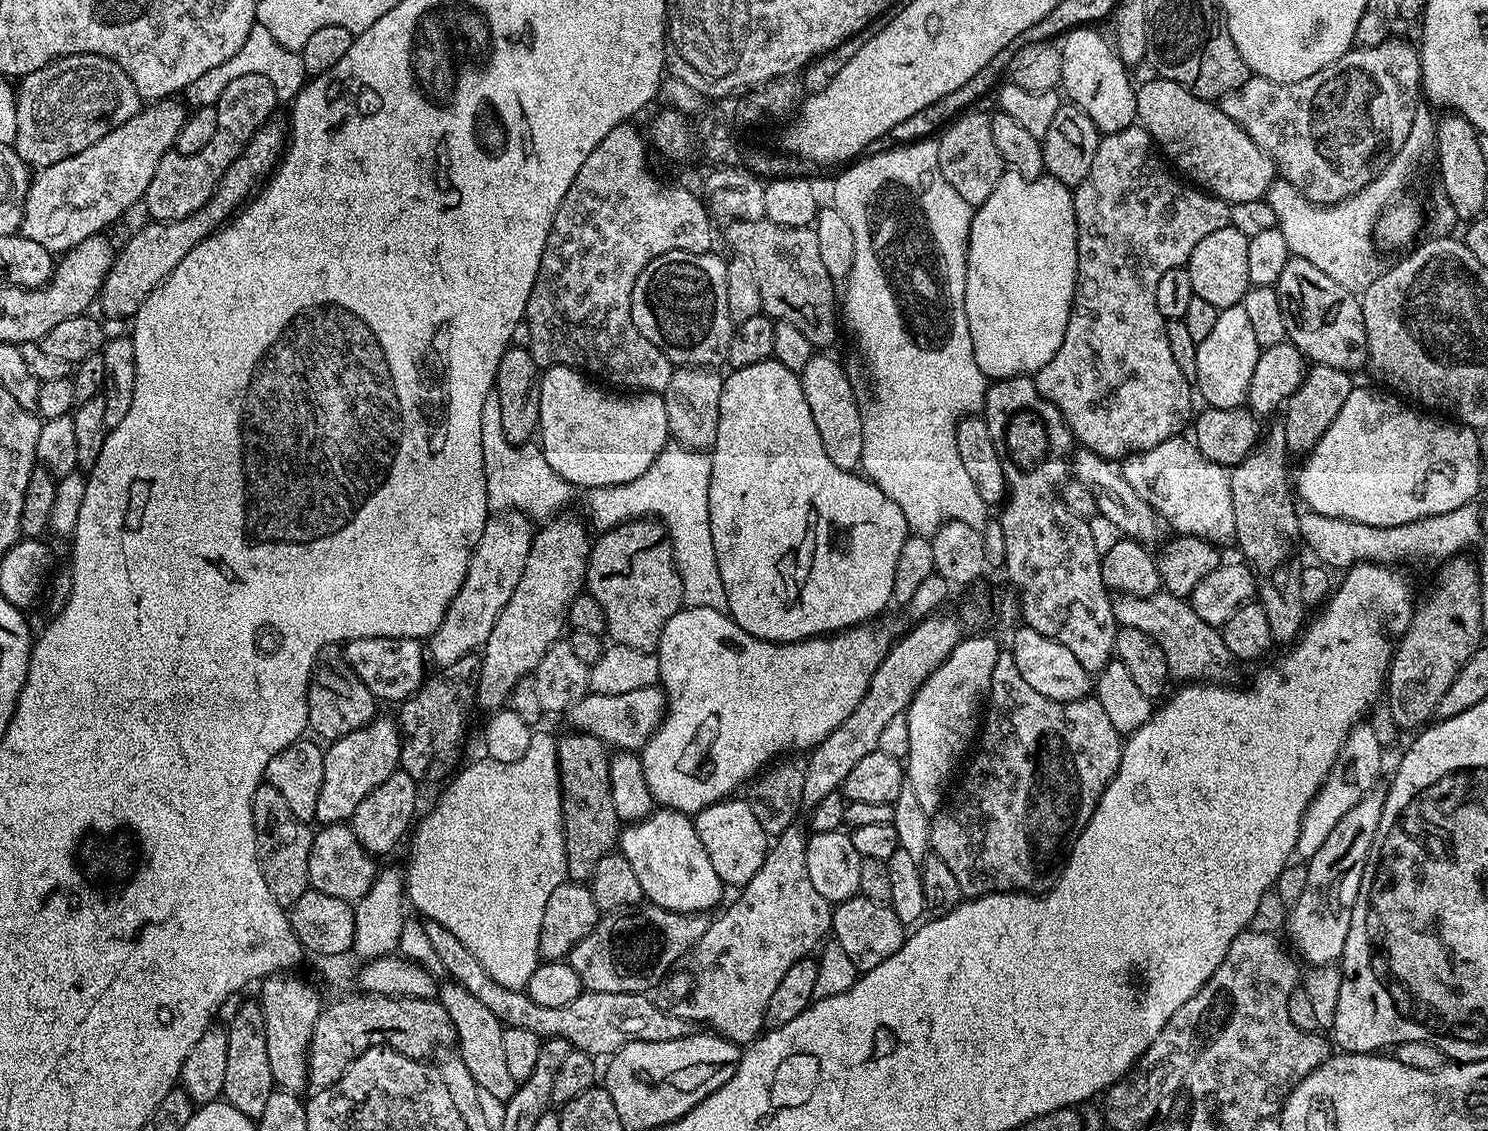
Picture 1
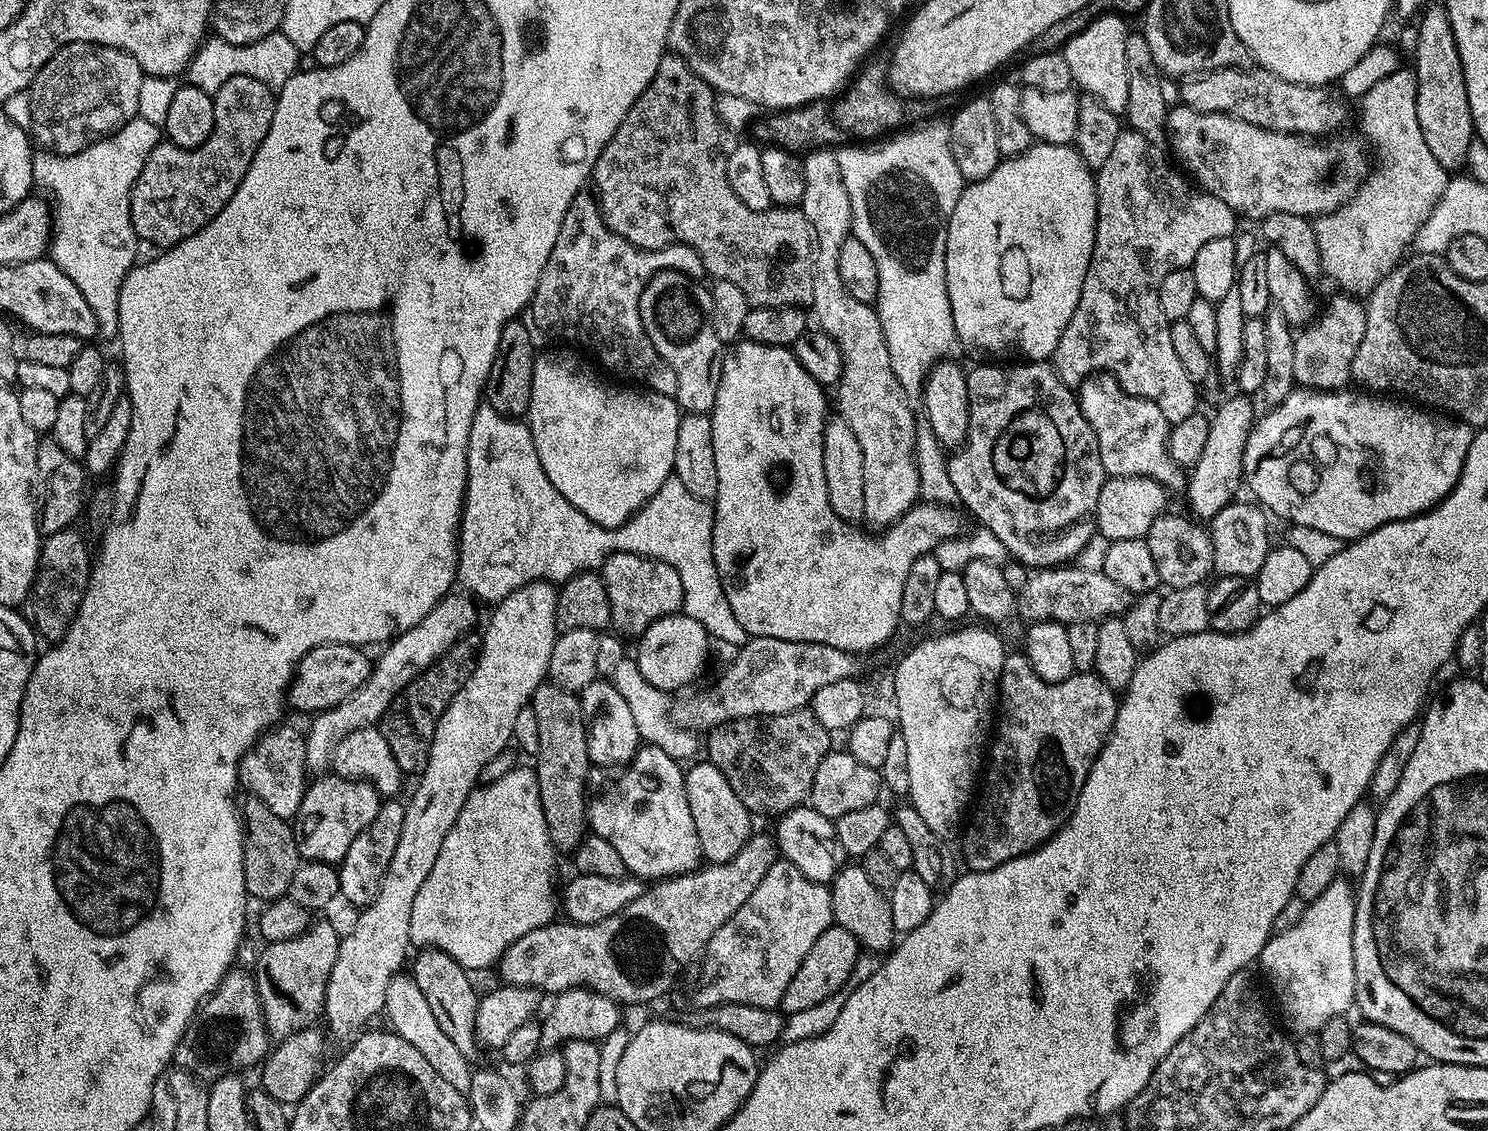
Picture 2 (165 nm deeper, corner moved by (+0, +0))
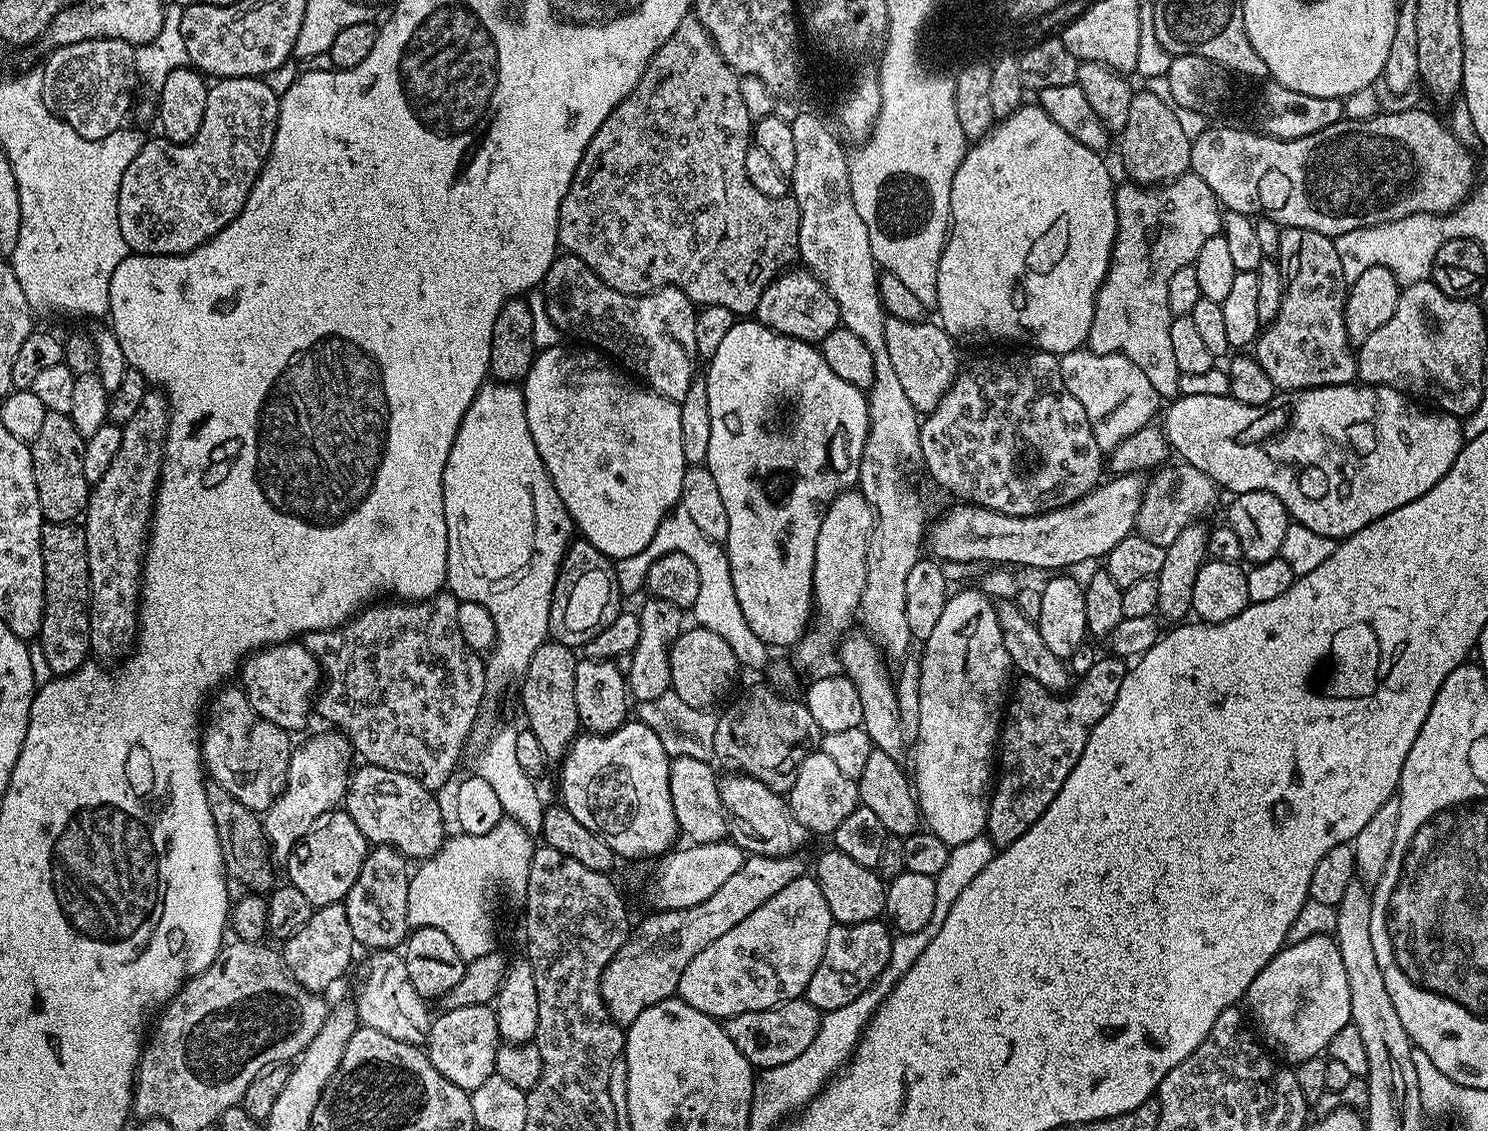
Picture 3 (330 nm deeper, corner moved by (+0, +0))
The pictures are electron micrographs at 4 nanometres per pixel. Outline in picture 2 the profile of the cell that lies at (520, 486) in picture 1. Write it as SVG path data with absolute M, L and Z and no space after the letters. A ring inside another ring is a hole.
M484 402L477 408L474 414L474 422L470 426L468 481L466 482L466 490L464 491L464 509L460 512L460 526L456 546L456 579L459 587L465 593L475 597L477 601L492 600L491 602L499 602L505 600L511 592L518 590L523 584L529 584L535 580L563 582L578 572L599 569L604 561L612 559L612 555L615 552L629 552L630 554L638 554L639 556L652 556L655 560L666 562L670 566L674 566L674 570L678 570L678 578L682 578L682 586L684 587L683 615L702 622L702 626L713 641L721 640L724 644L739 646L745 644L750 637L746 630L742 630L742 622L738 622L738 618L734 618L734 610L730 610L730 602L726 602L726 594L722 590L722 582L718 578L718 570L714 566L714 554L712 553L712 513L713 509L705 501L699 500L694 494L690 494L690 490L686 490L686 486L682 486L682 482L673 474L669 476L666 482L662 482L658 494L651 496L621 528L603 528L602 526L598 526L590 518L586 518L586 514L582 514L582 510L570 506L570 502L566 502L566 498L562 498L562 494L558 494L558 490L554 490L554 482L550 482L550 478L546 478L546 470L542 470L542 462L538 462L538 450L534 450L534 438L532 437L532 431L528 429L527 423L520 418L498 414L498 410L494 410L487 402Z

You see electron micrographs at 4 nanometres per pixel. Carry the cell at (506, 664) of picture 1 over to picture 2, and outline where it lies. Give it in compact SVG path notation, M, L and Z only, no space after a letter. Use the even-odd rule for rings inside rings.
M535 580L523 584L514 590L505 600L499 601L488 620L488 629L484 632L484 644L479 645L476 668L464 679L464 685L454 694L450 706L442 714L438 726L434 730L434 742L430 742L430 758L423 772L419 773L416 789L412 797L404 804L402 818L402 834L398 838L398 846L394 850L394 858L390 858L390 866L378 886L378 894L371 904L359 909L352 929L343 933L338 958L334 958L334 970L330 970L330 982L326 986L323 1019L328 1020L330 1029L342 1036L352 1038L365 1027L367 1020L378 1017L384 1011L386 990L390 982L401 971L400 968L409 959L410 949L410 910L414 910L414 898L426 882L426 874L434 867L438 858L438 850L442 850L442 841L446 834L458 822L458 814L462 806L466 806L466 798L478 787L482 774L482 766L499 756L513 743L512 731L518 713L529 707L534 690L545 683L550 654L554 650L554 642L558 635L556 611L560 593L557 585L551 580Z

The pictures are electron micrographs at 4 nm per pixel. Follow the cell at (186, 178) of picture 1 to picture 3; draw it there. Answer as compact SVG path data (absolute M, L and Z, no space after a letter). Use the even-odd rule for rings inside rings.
M259 76L217 79L209 87L206 94L206 114L202 114L202 130L198 130L198 134L194 134L194 138L190 142L176 144L173 140L163 138L157 138L157 140L145 139L138 158L134 162L130 162L130 166L126 166L118 190L118 226L122 230L122 238L126 238L129 253L137 256L181 256L198 246L202 246L207 240L214 238L214 234L221 232L227 224L234 222L237 214L244 209L246 198L250 194L254 182L260 177L260 172L264 169L264 163L268 160L276 127L278 126L279 109L280 96L274 90L270 90L267 79Z

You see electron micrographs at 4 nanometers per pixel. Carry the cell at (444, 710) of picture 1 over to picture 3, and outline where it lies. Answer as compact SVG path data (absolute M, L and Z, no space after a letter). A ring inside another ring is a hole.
M441 590L425 600L392 602L396 604L384 603L388 602L373 602L361 608L351 620L346 621L345 624L339 624L336 628L304 633L303 646L320 661L322 673L322 683L314 700L314 712L317 717L320 715L328 723L325 725L344 732L352 743L355 755L361 756L359 759L363 763L382 766L386 770L398 770L398 774L406 774L406 778L414 778L414 782L422 782L422 786L439 790L451 778L452 771L455 770L460 754L464 750L464 743L467 742L468 735L471 734L472 727L476 724L476 715L480 710L482 711L484 683L486 682L485 661L481 653L475 652L466 644L466 639L462 638L462 631L458 626L458 608L461 601L457 600L451 592Z

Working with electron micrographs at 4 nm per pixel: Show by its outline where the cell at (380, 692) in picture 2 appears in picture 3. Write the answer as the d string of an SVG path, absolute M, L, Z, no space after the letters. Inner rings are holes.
M340 730L324 731L328 732L314 733L301 748L300 745L293 747L284 792L263 813L264 836L273 861L287 861L292 847L343 801L348 790L348 759L354 756L352 743Z

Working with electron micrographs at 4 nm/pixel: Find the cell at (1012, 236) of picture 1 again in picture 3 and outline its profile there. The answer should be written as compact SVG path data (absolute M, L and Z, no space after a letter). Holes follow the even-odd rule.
M1025 102L1020 109L1003 117L987 136L975 141L962 158L958 174L950 186L950 231L944 244L944 253L938 266L938 294L935 307L940 308L938 323L944 332L957 342L963 340L1033 340L1042 352L1063 354L1078 352L1085 347L1090 334L1090 322L1094 318L1096 295L1108 273L1108 263L1112 257L1112 247L1116 237L1116 188L1112 176L1104 165L1105 157L1099 152L1074 142L1066 130L1058 126L1040 108L1039 103Z

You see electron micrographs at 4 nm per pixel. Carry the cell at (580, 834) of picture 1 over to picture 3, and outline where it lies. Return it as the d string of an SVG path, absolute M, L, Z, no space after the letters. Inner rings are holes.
M547 639L525 670L520 688L520 704L524 707L524 716L528 719L527 731L538 738L542 751L550 762L563 761L568 753L568 746L576 739L582 725L578 718L578 702L574 702L574 670L578 656L573 649L557 640Z

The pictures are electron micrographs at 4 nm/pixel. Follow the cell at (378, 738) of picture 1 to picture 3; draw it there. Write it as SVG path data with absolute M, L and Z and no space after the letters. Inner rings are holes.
M333 810L292 847L292 853L286 861L286 867L288 867L287 883L294 885L297 890L301 891L306 897L306 902L310 902L313 909L339 904L348 895L350 886L354 886L354 882L362 870L362 862L368 857L369 851L368 839L364 837L362 830L358 830L358 826L354 824L354 818L350 818L348 813L343 810Z

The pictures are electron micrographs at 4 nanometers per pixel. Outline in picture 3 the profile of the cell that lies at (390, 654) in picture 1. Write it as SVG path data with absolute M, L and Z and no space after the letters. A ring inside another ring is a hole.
M285 642L274 644L266 648L259 649L243 661L242 667L238 672L239 687L244 689L246 698L262 718L274 722L274 726L282 726L290 734L297 734L308 724L308 715L311 717L314 712L314 697L322 683L322 673L320 661L310 650L306 650L303 643Z

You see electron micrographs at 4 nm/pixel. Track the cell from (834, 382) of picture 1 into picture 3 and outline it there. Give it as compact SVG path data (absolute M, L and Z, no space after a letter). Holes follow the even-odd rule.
M858 490L839 492L822 518L818 542L814 546L812 567L812 598L814 601L814 627L794 646L795 663L812 668L824 660L841 643L840 635L857 619L860 599L866 590L866 550L870 542L876 516L870 502Z

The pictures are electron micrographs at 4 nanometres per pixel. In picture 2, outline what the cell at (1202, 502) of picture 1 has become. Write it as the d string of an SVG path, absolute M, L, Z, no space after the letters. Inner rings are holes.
M1111 374L1087 376L1078 386L1078 399L1086 422L1094 430L1094 438L1098 438L1098 454L1102 454L1102 466L1109 477L1145 476L1168 490L1185 487L1185 469L1174 463L1168 453L1168 419L1154 402L1129 396Z

